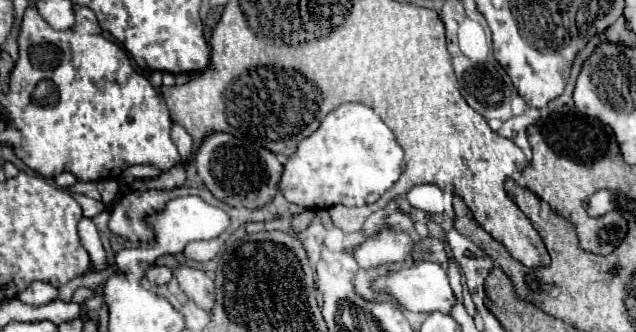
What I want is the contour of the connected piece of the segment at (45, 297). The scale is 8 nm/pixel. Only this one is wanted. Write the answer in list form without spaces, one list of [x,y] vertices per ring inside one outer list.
[[[32,282],[18,298],[24,304],[30,304],[30,306],[42,306],[42,304],[48,304],[48,302],[56,300],[56,296],[58,296],[58,288],[54,288],[52,284]]]

